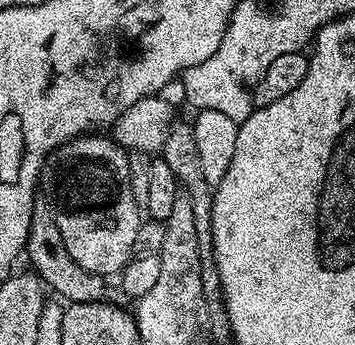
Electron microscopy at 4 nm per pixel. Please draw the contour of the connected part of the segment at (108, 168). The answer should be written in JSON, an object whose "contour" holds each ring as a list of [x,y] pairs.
{"contour":[[[104,135],[74,137],[65,145],[58,146],[48,157],[42,177],[46,185],[48,181],[46,197],[56,210],[58,231],[62,231],[62,243],[66,243],[70,259],[74,259],[74,263],[81,267],[86,267],[86,271],[108,279],[111,278],[111,273],[112,276],[119,274],[134,256],[132,248],[142,220],[142,207],[136,201],[132,187],[129,154],[111,136],[100,136]]]}

